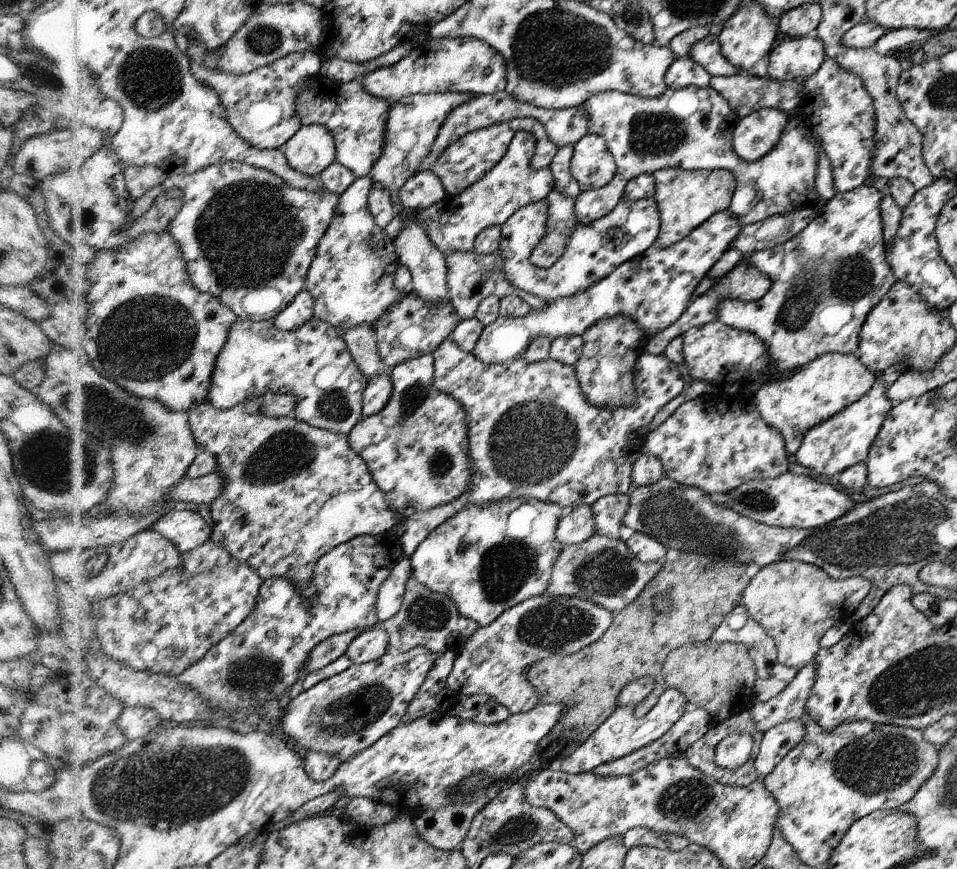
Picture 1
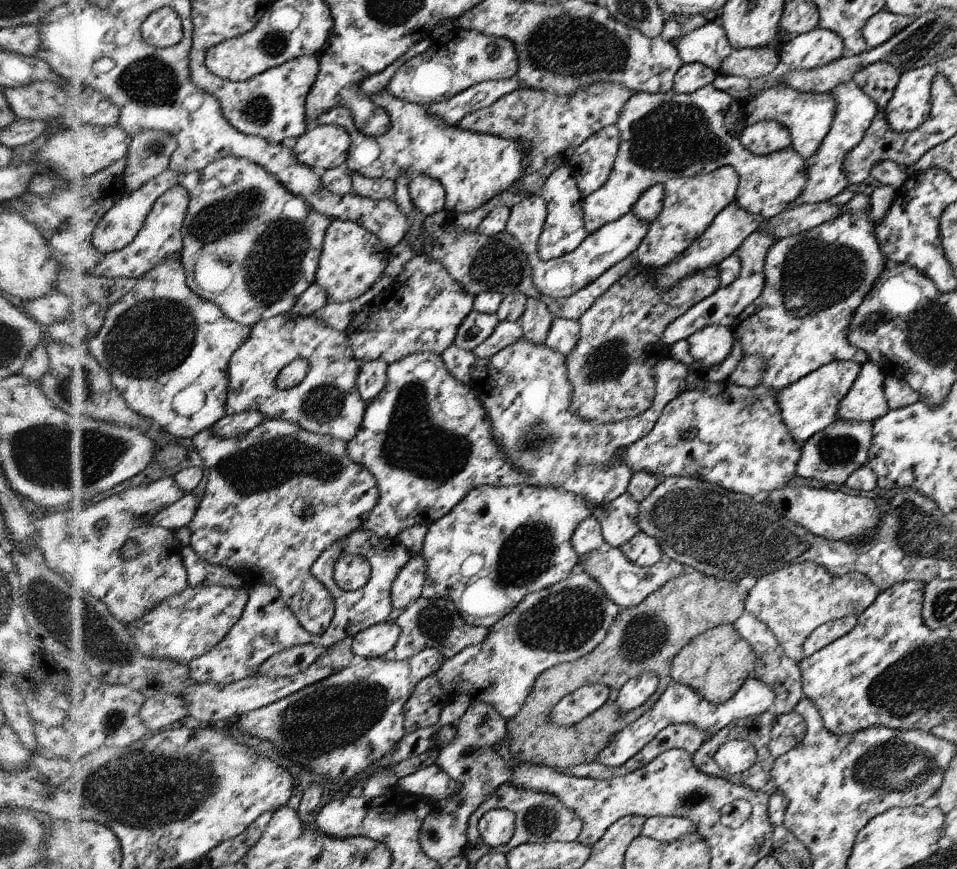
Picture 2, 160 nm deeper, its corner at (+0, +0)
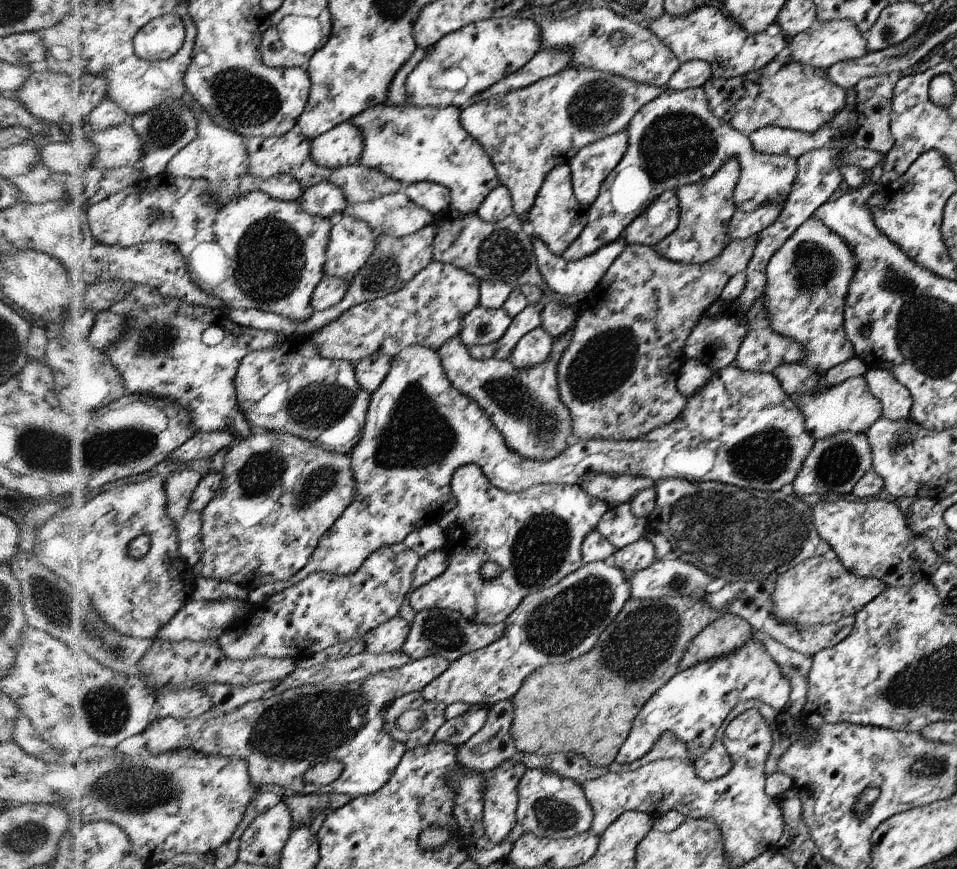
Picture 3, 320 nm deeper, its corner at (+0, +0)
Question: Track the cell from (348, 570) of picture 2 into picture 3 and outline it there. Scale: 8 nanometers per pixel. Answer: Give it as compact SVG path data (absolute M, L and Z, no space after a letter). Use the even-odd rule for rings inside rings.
M423 344L410 345L403 348L398 352L398 354L395 354L394 358L392 358L391 370L387 378L383 380L383 384L378 388L378 391L372 394L370 408L368 408L366 412L366 426L363 428L362 438L360 438L359 443L356 444L349 454L351 456L351 469L355 477L355 487L358 489L355 499L351 502L347 510L343 512L342 518L340 518L331 530L323 536L318 550L315 552L315 555L311 558L311 561L306 568L303 568L303 570L300 571L293 579L270 583L251 591L250 602L253 605L264 604L274 595L277 595L278 593L285 591L287 588L293 587L299 582L306 580L306 578L308 578L312 573L323 572L337 574L338 576L348 576L348 574L356 573L357 570L363 566L364 562L374 554L375 550L378 550L383 546L392 546L402 543L403 540L411 534L411 532L418 530L418 528L426 527L438 522L438 520L446 515L448 511L452 511L455 508L457 498L454 495L453 489L454 474L460 467L467 464L477 464L484 473L484 476L487 477L487 479L491 481L496 488L504 489L506 492L520 492L540 483L558 483L563 485L579 484L582 479L601 472L607 472L611 475L630 473L631 475L650 477L655 482L658 482L660 479L680 477L681 479L688 479L689 481L696 482L714 481L717 483L724 483L725 485L734 485L741 489L777 491L784 485L790 485L794 482L799 471L802 470L802 466L807 460L807 456L811 454L813 448L816 446L815 442L815 437L807 431L806 417L803 415L803 411L799 409L796 406L795 401L793 401L791 397L784 392L780 381L772 373L745 371L744 369L738 368L732 364L728 367L724 367L723 369L718 369L715 372L715 376L710 381L707 381L705 385L692 397L688 397L688 404L685 407L683 414L678 419L664 427L655 429L650 432L650 434L642 435L639 439L633 441L613 441L610 439L590 439L583 441L572 434L572 436L569 437L569 447L562 455L557 456L551 461L533 461L525 459L523 456L516 454L512 449L510 449L507 446L507 441L504 440L503 433L495 427L495 424L492 424L492 421L487 417L487 413L484 412L479 404L470 400L470 398L468 398L464 393L461 393L459 389L454 387L447 377L447 373L443 372L443 363L436 349Z

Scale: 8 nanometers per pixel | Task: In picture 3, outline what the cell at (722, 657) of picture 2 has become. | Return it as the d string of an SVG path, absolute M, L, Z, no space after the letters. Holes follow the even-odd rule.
M722 615L694 637L686 654L679 660L679 670L734 652L753 632L751 624L738 615Z

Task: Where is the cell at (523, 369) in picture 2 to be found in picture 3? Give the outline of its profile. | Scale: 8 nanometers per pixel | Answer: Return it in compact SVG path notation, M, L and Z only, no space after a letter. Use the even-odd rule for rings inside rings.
M536 327L515 344L509 360L516 368L531 367L546 360L553 346L553 336L545 328Z

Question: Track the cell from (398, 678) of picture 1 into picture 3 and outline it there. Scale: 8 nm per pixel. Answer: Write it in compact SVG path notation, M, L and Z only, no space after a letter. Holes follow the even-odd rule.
M429 656L405 664L402 668L379 672L353 683L335 686L320 683L319 685L293 688L259 701L249 702L242 708L226 714L212 709L197 719L176 717L157 719L142 735L146 738L146 745L151 748L151 751L159 755L180 749L192 749L208 756L239 757L247 760L253 783L256 786L263 786L262 788L266 784L282 784L289 791L296 791L302 795L314 793L320 795L346 794L346 796L355 797L369 795L375 793L390 780L399 766L400 759L407 752L402 743L395 741L384 730L383 718L387 708L401 696L414 691L422 691L450 666L451 661L441 656ZM328 759L336 759L341 762L343 771L340 778L337 778L332 784L321 787L307 783L305 776L317 764Z

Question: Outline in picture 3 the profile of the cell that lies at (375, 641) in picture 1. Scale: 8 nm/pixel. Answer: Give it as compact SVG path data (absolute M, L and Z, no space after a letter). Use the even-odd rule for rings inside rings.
M395 616L380 627L363 636L365 650L372 654L391 653L402 650L406 637L411 629L411 623L404 617Z

